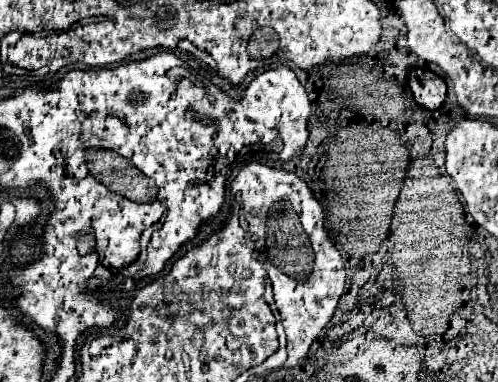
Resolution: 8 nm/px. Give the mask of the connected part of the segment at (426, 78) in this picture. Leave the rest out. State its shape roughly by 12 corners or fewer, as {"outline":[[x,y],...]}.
{"outline":[[410,70],[414,98],[426,110],[446,100],[446,82],[430,70]]}

